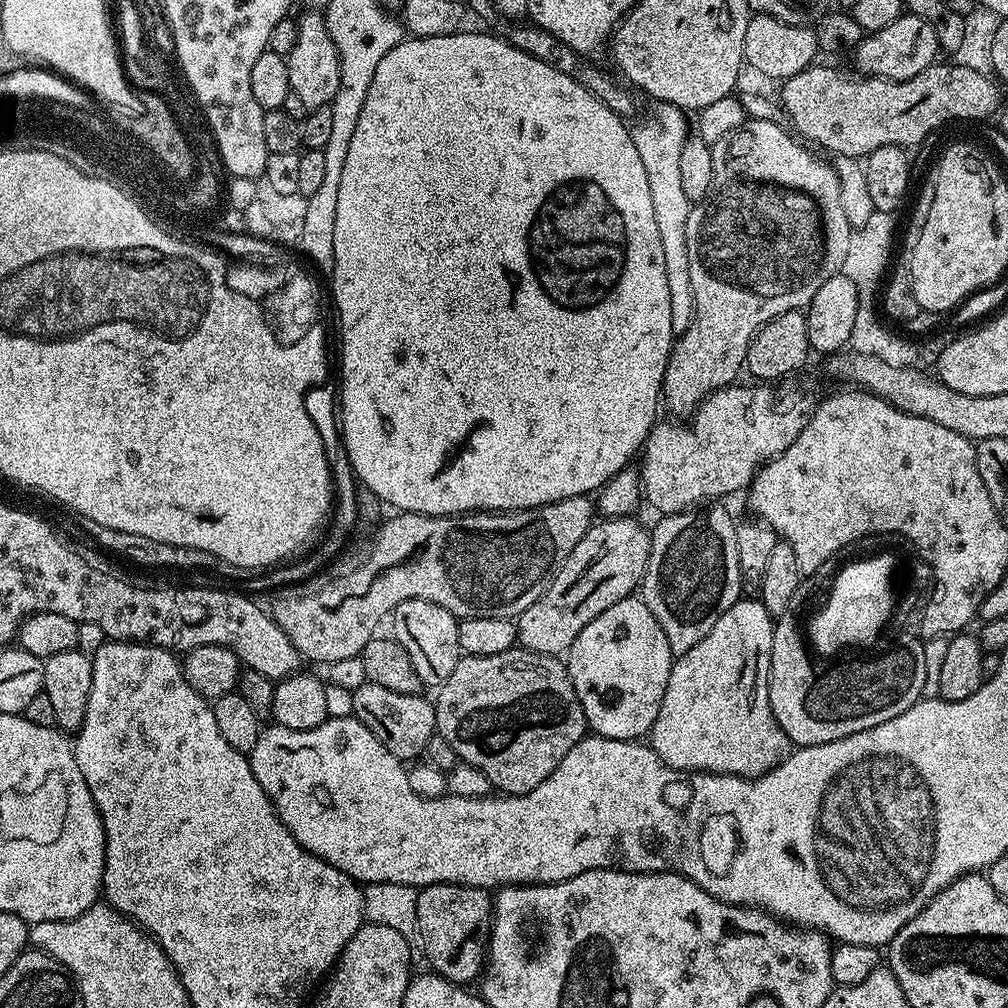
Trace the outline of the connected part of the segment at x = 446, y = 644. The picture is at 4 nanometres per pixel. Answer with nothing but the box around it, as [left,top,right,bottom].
[390,600,461,686]

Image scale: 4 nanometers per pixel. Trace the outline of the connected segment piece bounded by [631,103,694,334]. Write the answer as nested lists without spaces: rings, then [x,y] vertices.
[[[657,103],[656,109],[645,118],[644,124],[631,129],[632,141],[638,150],[638,158],[648,160],[646,166],[646,182],[656,184],[656,201],[654,201],[654,218],[658,225],[658,234],[662,237],[662,255],[666,261],[666,282],[670,285],[670,322],[673,333],[685,332],[690,326],[694,314],[694,290],[690,290],[690,258],[686,250],[686,218],[692,212],[693,205],[686,198],[682,190],[682,182],[679,177],[679,158],[682,154],[682,146],[690,138],[690,120],[686,117],[685,109],[673,104]]]

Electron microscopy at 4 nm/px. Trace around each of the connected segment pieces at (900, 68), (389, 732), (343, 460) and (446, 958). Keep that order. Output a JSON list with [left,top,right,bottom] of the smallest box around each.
[[854,14,941,80],[351,682,436,762],[304,382,360,566],[416,884,493,985]]

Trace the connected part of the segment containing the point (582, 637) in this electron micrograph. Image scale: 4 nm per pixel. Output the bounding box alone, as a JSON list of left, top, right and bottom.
[566,595,673,741]

